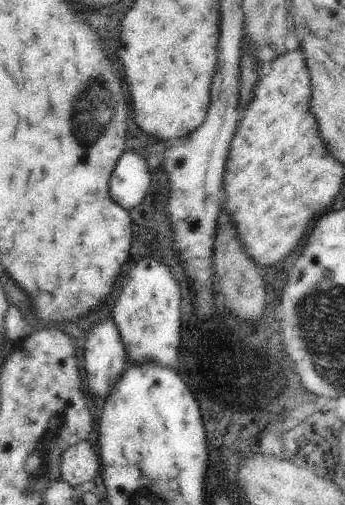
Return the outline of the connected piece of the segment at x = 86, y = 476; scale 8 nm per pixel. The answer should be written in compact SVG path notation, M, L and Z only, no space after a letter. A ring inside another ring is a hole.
M86 440L75 445L66 455L63 463L63 478L74 487L80 488L94 482L104 472L101 454L94 450L94 444Z

